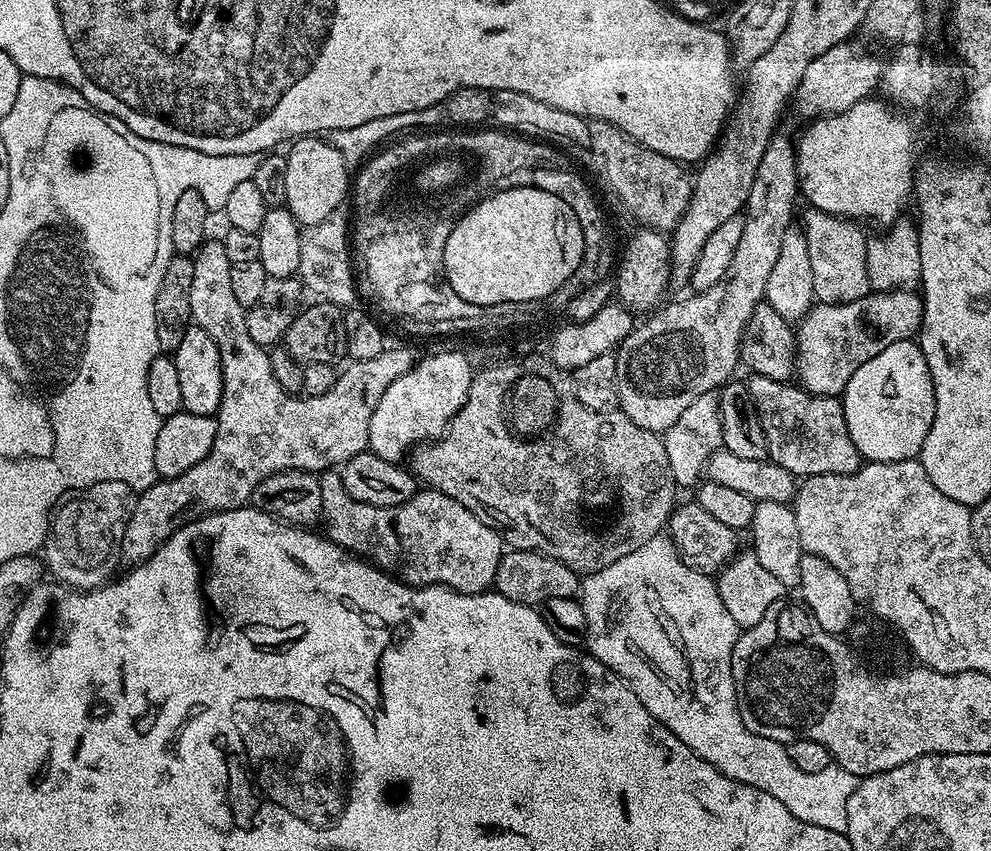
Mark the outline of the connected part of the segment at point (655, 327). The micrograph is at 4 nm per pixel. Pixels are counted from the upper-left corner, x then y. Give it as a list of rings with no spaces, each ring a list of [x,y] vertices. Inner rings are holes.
[[[773,135],[762,154],[761,164],[750,187],[746,211],[743,213],[742,238],[738,242],[738,250],[734,250],[734,262],[730,262],[730,270],[726,270],[724,277],[705,292],[691,294],[677,304],[665,303],[659,310],[653,311],[645,319],[649,320],[645,324],[637,323],[632,333],[615,349],[618,362],[616,402],[619,411],[624,412],[630,422],[663,434],[699,395],[729,383],[731,376],[728,375],[740,364],[740,340],[744,336],[744,327],[764,300],[770,270],[774,270],[778,254],[782,254],[782,238],[786,238],[786,230],[793,227],[792,211],[796,208],[799,192],[800,175],[796,172],[796,144],[793,137],[791,140],[788,136]]]

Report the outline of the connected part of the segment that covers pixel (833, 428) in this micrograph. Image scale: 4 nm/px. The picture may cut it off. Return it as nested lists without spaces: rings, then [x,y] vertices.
[[[749,375],[746,380],[750,390],[750,398],[756,403],[758,418],[762,422],[762,432],[766,434],[768,459],[778,466],[790,470],[797,478],[834,474],[849,476],[862,466],[860,451],[854,446],[854,438],[850,438],[850,430],[846,430],[844,405],[835,396],[816,396],[792,382]]]

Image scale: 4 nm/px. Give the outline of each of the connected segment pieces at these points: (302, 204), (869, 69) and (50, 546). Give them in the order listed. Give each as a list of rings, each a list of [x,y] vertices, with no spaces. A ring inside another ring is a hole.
[[[319,135],[301,136],[291,141],[290,150],[287,149],[286,155],[286,194],[284,204],[290,210],[290,214],[296,219],[297,224],[305,229],[315,229],[318,222],[329,222],[333,219],[332,215],[340,208],[343,200],[347,201],[350,196],[350,172],[349,165],[346,163],[344,155],[332,145],[331,139],[321,138]]]
[[[853,42],[830,46],[826,54],[814,58],[802,74],[802,82],[796,88],[794,104],[797,104],[808,118],[833,116],[838,112],[850,110],[859,100],[869,99],[877,91],[884,73],[885,61],[863,52]]]
[[[103,480],[86,488],[66,491],[52,509],[49,517],[48,534],[42,548],[42,556],[47,571],[54,574],[53,579],[76,591],[88,591],[105,583],[112,575],[112,570],[120,562],[120,548],[125,533],[125,523],[132,516],[135,504],[134,490],[121,480]]]

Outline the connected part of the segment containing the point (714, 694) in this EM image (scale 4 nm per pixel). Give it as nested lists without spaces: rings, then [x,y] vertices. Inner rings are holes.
[[[667,535],[650,538],[650,542],[638,546],[638,550],[606,566],[606,570],[587,573],[580,581],[578,599],[588,623],[588,655],[621,676],[630,690],[638,694],[638,702],[642,702],[642,706],[646,706],[662,726],[686,742],[694,754],[710,762],[710,766],[722,774],[746,786],[766,790],[766,794],[778,798],[794,818],[814,826],[826,826],[826,830],[847,833],[846,802],[850,794],[854,794],[858,777],[839,766],[818,770],[818,774],[806,774],[806,770],[798,770],[798,766],[790,762],[785,745],[774,738],[746,730],[732,677],[732,655],[742,630],[734,618],[730,618],[730,610],[726,610],[718,594],[715,579],[709,573],[699,572],[685,564]]]

